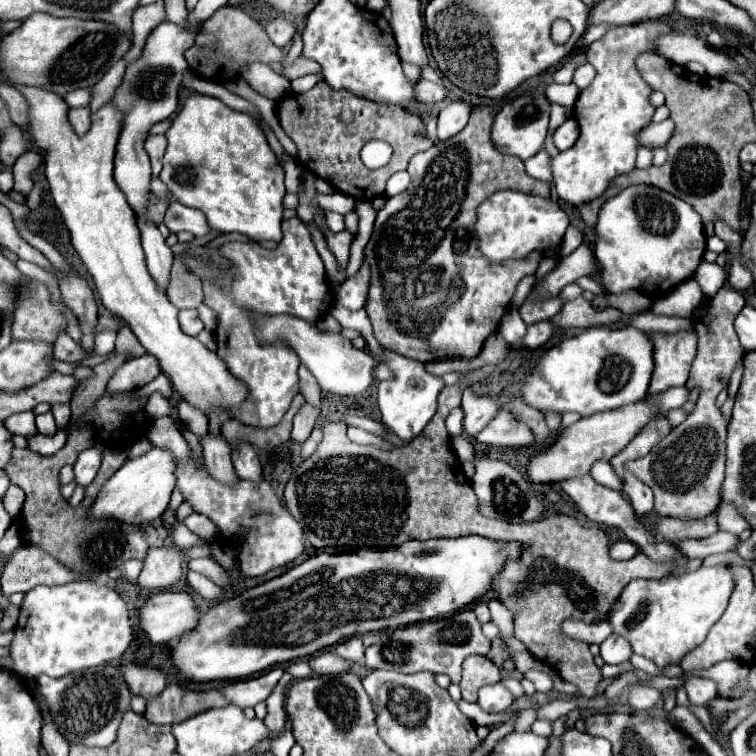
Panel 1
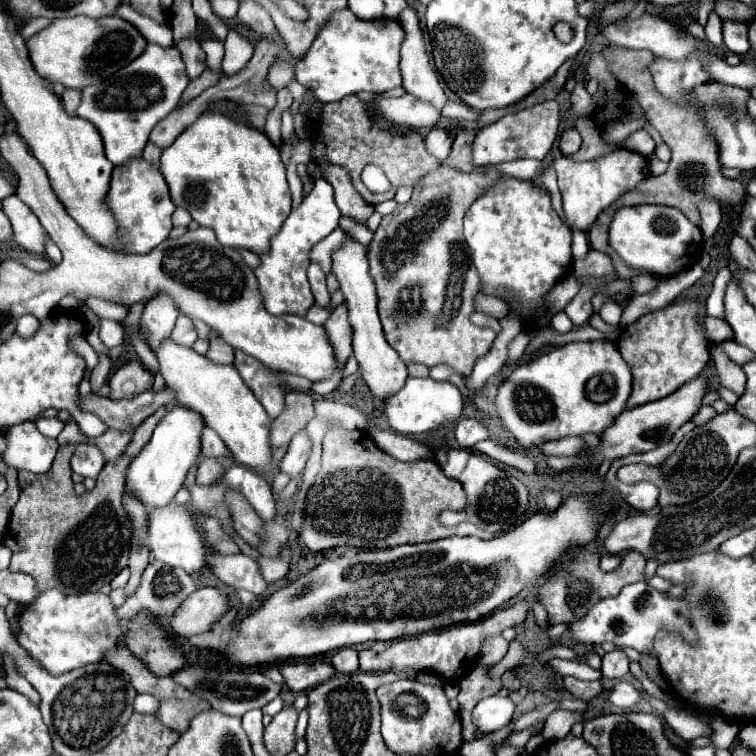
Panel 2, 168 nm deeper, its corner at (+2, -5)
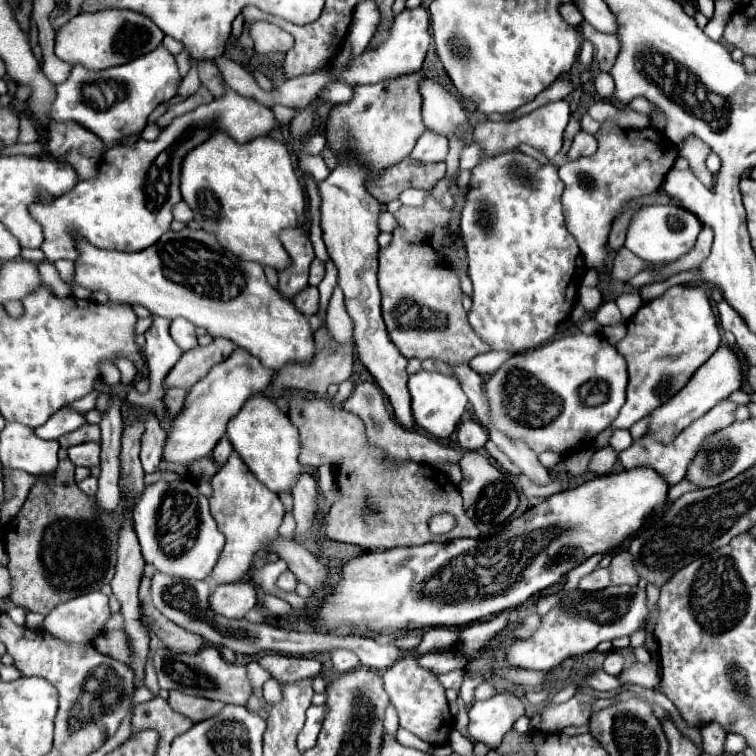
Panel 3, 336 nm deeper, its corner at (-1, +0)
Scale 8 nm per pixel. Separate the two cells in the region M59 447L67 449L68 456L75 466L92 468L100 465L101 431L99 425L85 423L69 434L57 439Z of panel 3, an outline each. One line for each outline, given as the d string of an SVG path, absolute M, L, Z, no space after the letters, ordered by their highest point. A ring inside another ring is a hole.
M85 423L69 434L61 436L57 439L59 447L68 449L77 444L84 444L85 442L101 443L101 431L99 425L92 423Z
M85 442L67 449L68 456L75 466L92 468L100 465L101 443Z

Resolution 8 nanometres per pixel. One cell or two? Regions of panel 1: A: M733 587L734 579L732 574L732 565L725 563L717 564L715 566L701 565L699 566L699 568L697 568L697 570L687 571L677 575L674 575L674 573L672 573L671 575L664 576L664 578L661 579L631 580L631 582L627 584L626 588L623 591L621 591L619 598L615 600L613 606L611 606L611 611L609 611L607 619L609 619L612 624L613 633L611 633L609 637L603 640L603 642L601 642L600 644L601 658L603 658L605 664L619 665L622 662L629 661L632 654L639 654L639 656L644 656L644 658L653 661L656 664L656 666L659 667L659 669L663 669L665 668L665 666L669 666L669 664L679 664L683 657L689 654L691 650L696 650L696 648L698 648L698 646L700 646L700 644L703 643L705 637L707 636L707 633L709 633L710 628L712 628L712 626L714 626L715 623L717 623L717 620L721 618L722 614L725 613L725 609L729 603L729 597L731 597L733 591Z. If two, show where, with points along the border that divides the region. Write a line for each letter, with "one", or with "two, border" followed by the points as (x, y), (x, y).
A: two, border (613, 633), (621, 635), (629, 643), (634, 653)

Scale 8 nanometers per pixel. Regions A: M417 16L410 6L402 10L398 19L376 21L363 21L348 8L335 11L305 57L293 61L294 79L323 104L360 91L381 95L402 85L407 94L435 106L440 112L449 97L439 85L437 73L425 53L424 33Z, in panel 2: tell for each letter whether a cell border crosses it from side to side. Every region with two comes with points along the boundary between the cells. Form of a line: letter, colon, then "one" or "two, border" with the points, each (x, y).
A: two, border (398, 19), (404, 31), (404, 38), (399, 49), (399, 69), (402, 84)

